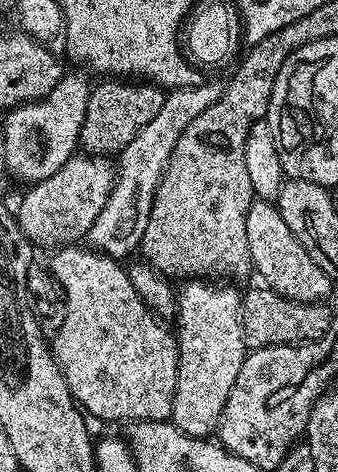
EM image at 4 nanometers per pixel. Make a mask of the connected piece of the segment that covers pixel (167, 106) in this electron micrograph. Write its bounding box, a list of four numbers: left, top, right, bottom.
[85,82,224,262]

